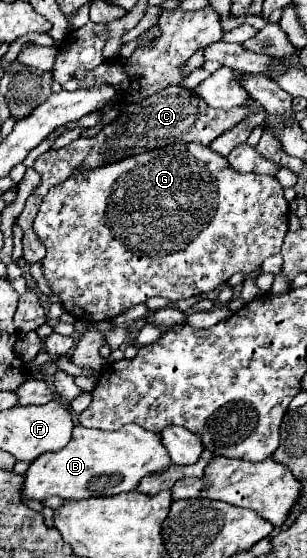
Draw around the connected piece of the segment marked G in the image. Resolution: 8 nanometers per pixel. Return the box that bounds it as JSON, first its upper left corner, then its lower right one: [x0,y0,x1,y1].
[33,143,289,323]

